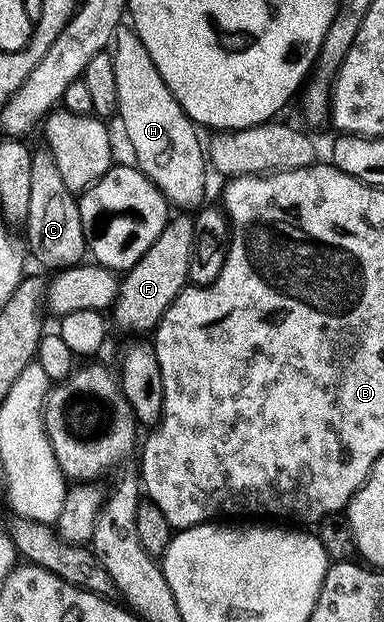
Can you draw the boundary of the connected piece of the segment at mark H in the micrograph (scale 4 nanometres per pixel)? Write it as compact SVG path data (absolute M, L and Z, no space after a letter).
M122 28L116 34L115 47L116 45L117 50L113 49L111 53L117 91L116 116L121 117L121 129L125 132L130 147L133 148L132 160L138 169L145 172L147 179L151 179L151 183L155 183L155 187L163 191L170 206L181 211L192 210L204 202L201 200L205 197L205 169L207 173L207 153L203 148L203 137L201 141L200 135L197 134L198 126L183 111L179 99L175 99L167 83L163 83L163 75L159 75L159 67L155 67L151 55L147 55L147 47L143 47L143 43L132 28Z

